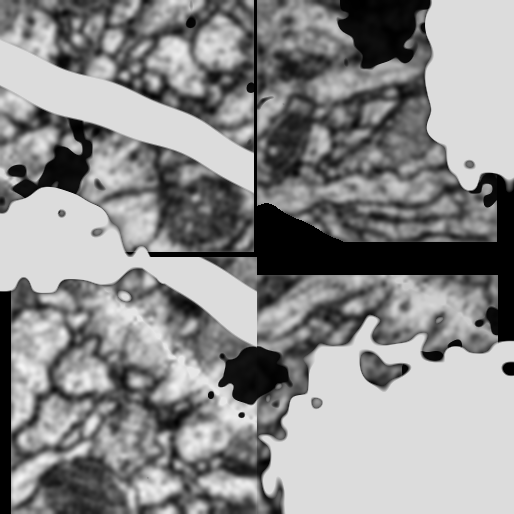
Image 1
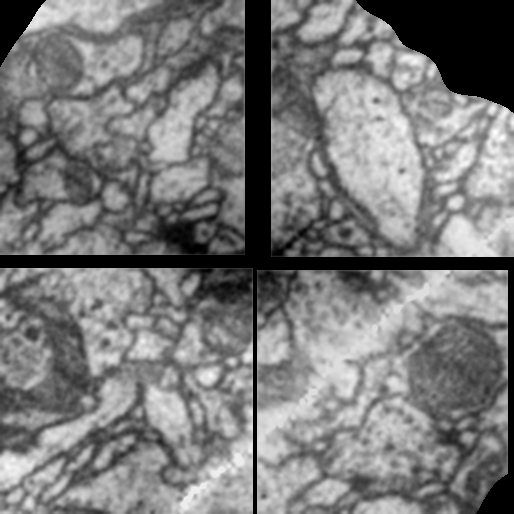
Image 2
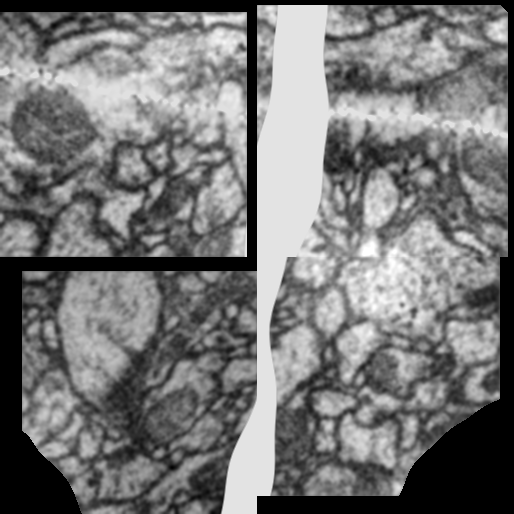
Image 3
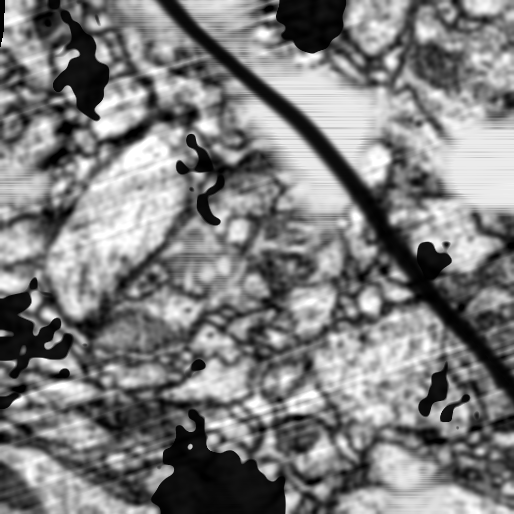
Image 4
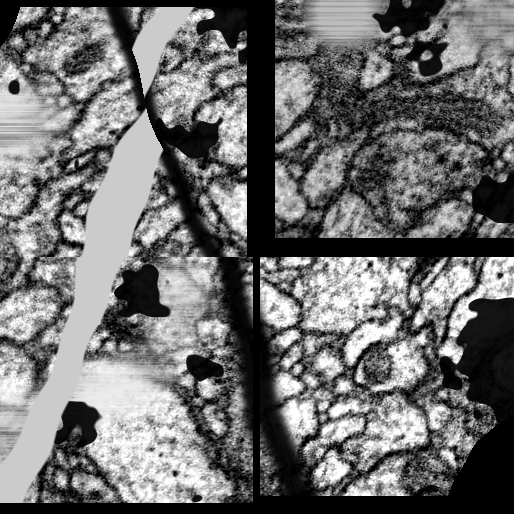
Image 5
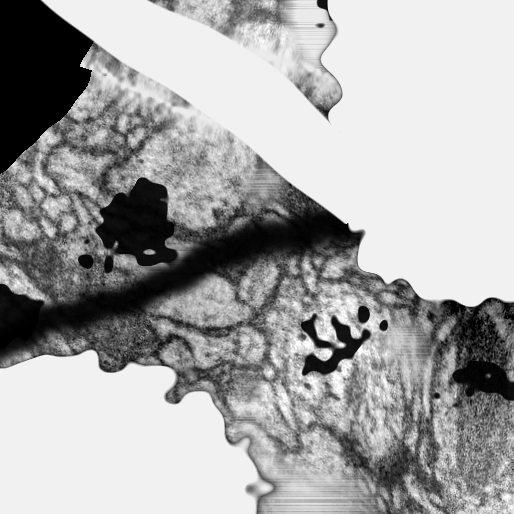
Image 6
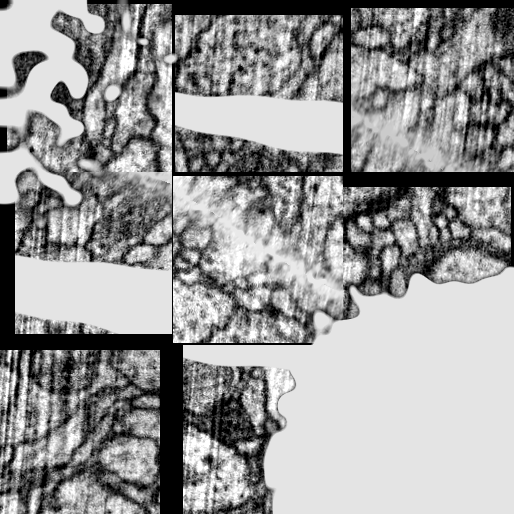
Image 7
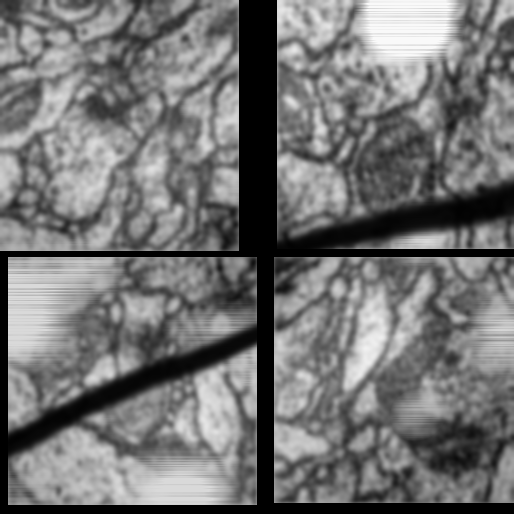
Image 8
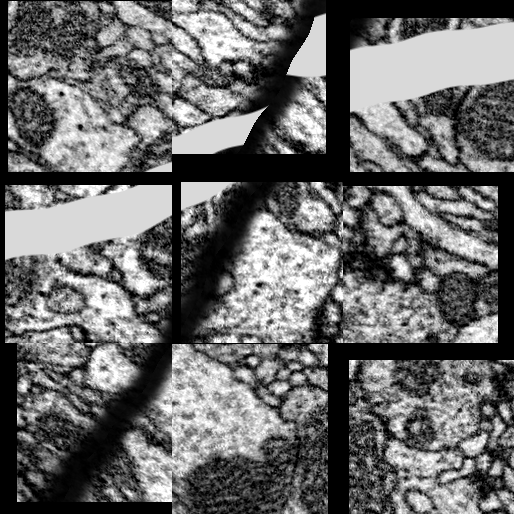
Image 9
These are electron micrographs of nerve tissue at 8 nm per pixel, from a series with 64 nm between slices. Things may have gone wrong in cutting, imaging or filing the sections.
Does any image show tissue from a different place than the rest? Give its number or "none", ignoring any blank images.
9

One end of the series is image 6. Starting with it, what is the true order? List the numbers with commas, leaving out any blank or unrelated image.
6, 3, 4, 5, 2, 8, 7, 1

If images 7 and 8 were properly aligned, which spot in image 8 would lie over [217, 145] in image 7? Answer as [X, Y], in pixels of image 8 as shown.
[361, 121]

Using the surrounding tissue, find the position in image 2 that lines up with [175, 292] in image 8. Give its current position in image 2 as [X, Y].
[121, 246]

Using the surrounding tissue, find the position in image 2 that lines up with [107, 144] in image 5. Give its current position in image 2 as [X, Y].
[300, 455]

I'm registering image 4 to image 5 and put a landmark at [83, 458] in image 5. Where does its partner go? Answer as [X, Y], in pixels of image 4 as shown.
[74, 194]

